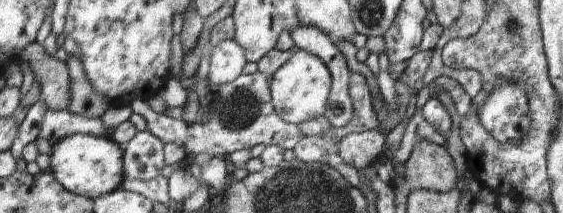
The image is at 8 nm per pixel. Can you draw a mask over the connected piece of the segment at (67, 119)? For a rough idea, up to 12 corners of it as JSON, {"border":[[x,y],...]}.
{"border":[[45,110],[39,141],[56,144],[71,134],[103,136],[100,118]]}

